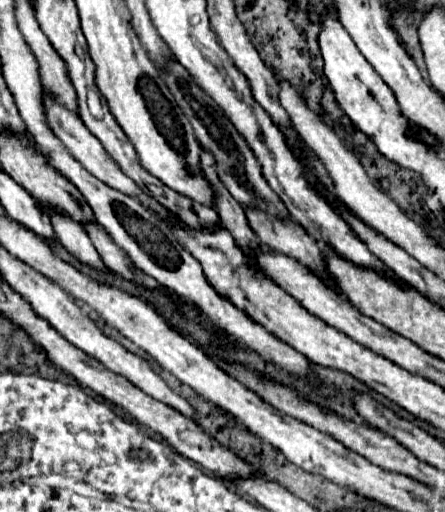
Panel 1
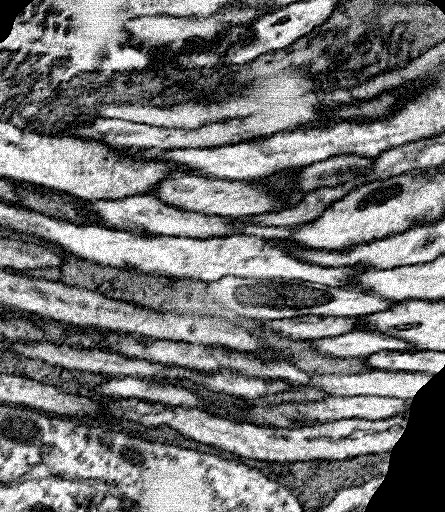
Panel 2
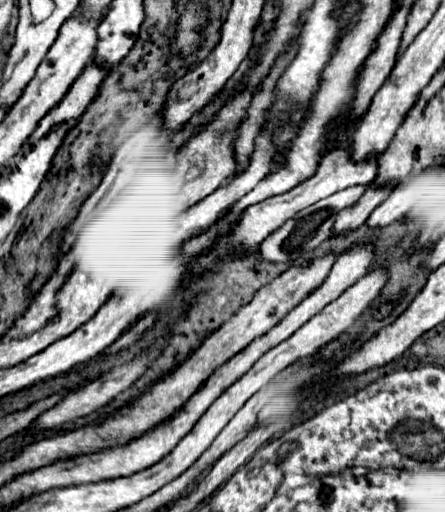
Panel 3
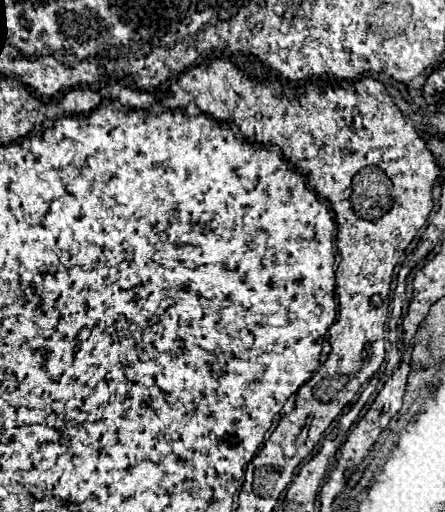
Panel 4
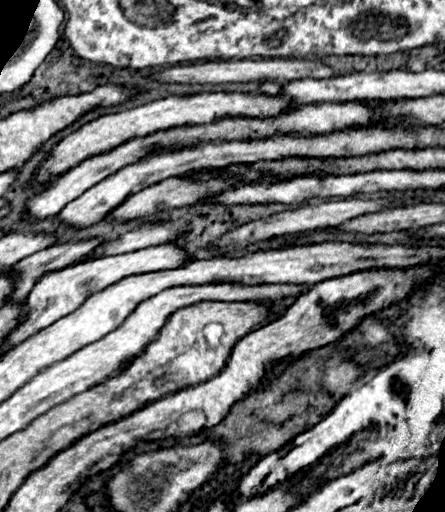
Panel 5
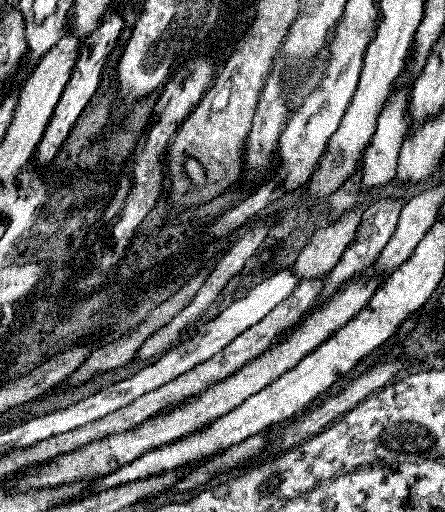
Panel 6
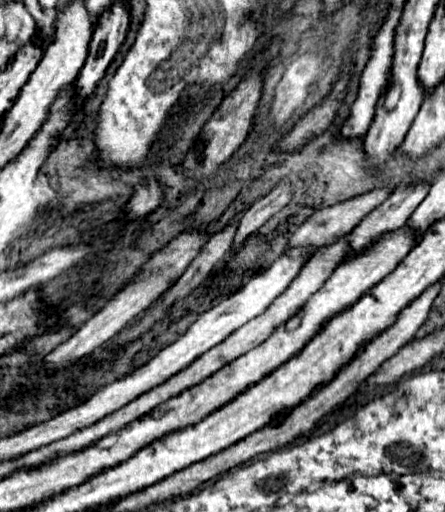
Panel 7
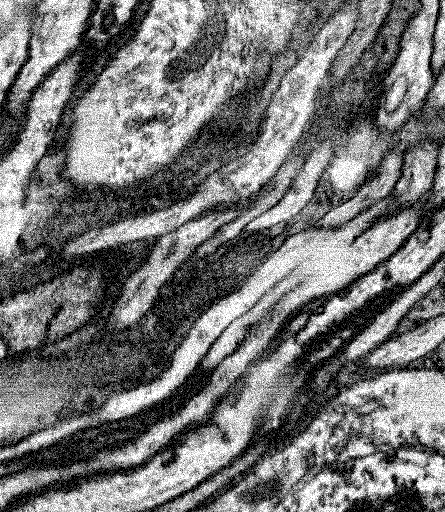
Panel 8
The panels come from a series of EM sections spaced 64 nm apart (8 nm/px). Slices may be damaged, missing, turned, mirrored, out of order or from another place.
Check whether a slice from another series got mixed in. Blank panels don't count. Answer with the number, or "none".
4

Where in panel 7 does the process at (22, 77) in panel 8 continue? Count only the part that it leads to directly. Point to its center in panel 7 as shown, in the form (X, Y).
(60, 68)

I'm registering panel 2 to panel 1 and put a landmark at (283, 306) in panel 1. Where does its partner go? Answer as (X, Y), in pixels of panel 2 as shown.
(135, 246)

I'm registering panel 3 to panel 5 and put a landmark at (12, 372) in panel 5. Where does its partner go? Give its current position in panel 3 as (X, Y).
(349, 59)

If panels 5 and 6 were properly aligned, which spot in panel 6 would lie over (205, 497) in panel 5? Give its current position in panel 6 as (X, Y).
(139, 18)

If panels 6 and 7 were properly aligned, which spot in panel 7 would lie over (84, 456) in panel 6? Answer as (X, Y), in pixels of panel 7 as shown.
(81, 461)

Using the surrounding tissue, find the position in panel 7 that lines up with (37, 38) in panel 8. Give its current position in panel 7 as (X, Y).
(53, 39)

